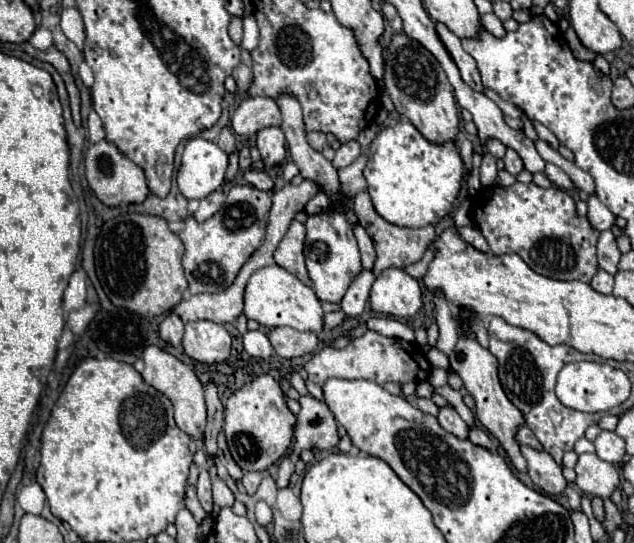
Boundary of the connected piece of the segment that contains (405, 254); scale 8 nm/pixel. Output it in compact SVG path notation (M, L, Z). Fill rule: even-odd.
M362 190L362 192L358 192L358 194L354 196L354 212L356 212L356 216L358 216L358 224L360 224L368 234L370 234L370 230L372 230L372 242L374 242L374 250L376 250L376 256L378 256L376 262L374 262L374 268L372 268L374 276L378 276L378 274L380 274L382 270L386 270L386 268L402 268L402 266L408 266L408 264L418 262L418 260L424 256L428 244L436 238L434 226L402 228L402 226L396 226L396 224L386 222L386 220L374 210L372 200L370 200L370 196L368 196L366 190Z

